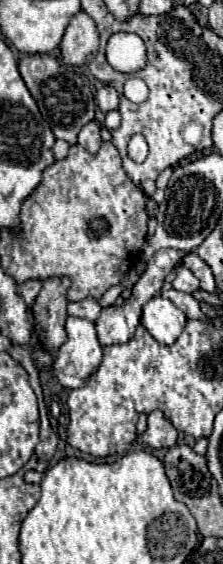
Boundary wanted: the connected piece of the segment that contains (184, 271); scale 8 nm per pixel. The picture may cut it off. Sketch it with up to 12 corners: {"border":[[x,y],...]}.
{"border":[[179,266],[173,288],[193,294],[199,290],[189,268]]}

